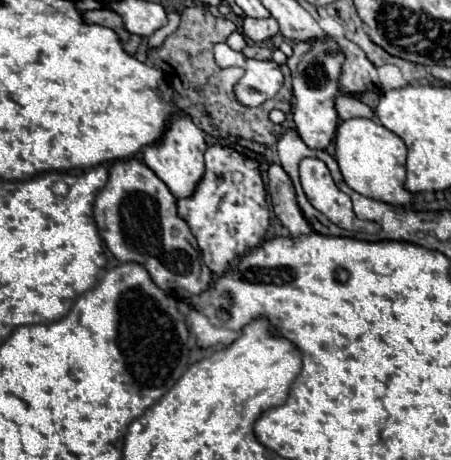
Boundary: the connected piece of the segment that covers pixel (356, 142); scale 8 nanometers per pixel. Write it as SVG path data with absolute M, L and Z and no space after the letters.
M350 118L340 122L336 132L336 160L344 182L358 194L392 206L410 206L414 202L416 196L404 188L406 144L382 124L368 118Z

